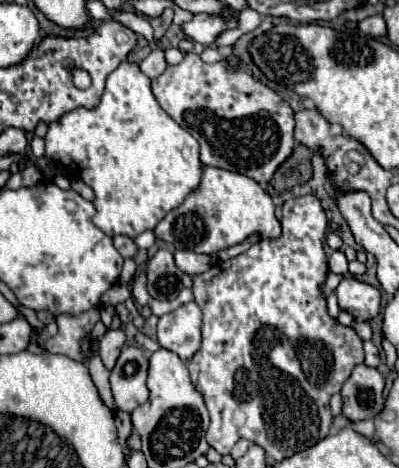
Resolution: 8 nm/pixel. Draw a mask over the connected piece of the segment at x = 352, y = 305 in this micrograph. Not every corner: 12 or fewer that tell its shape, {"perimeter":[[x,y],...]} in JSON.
{"perimeter":[[345,277],[337,287],[339,307],[355,321],[381,311],[381,291]]}

